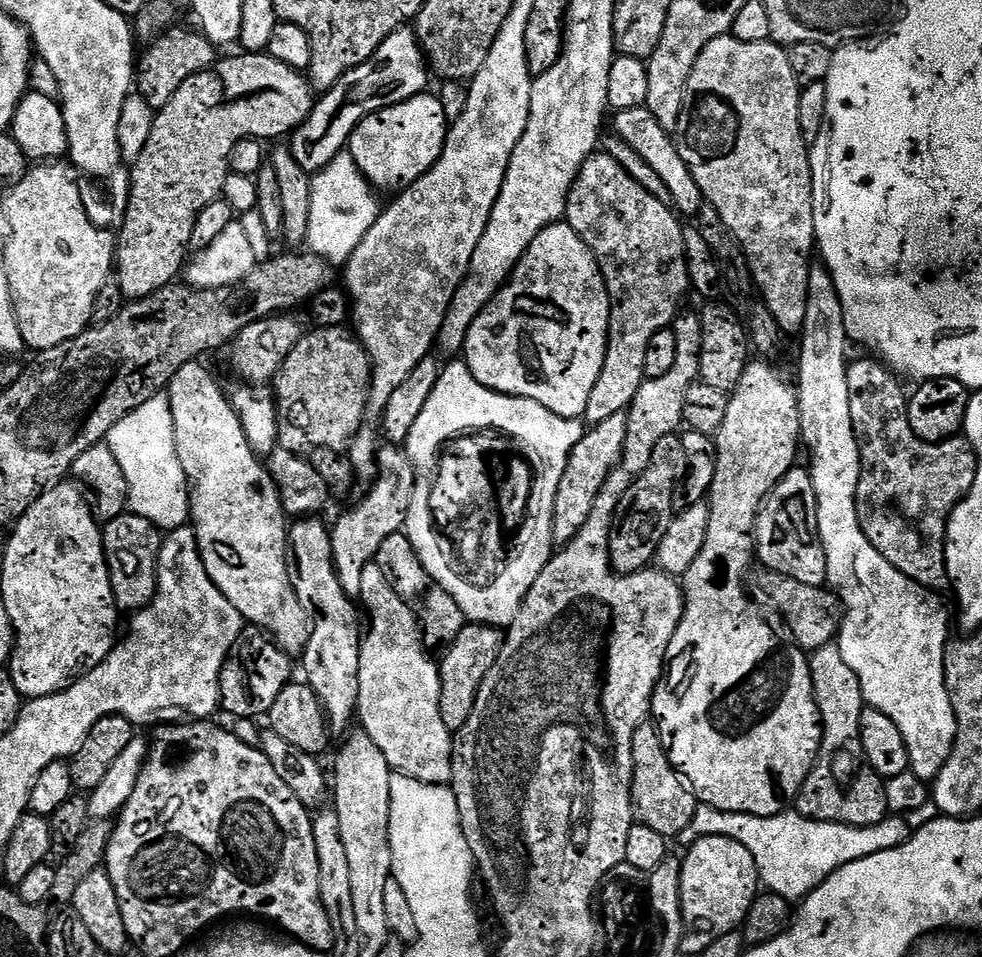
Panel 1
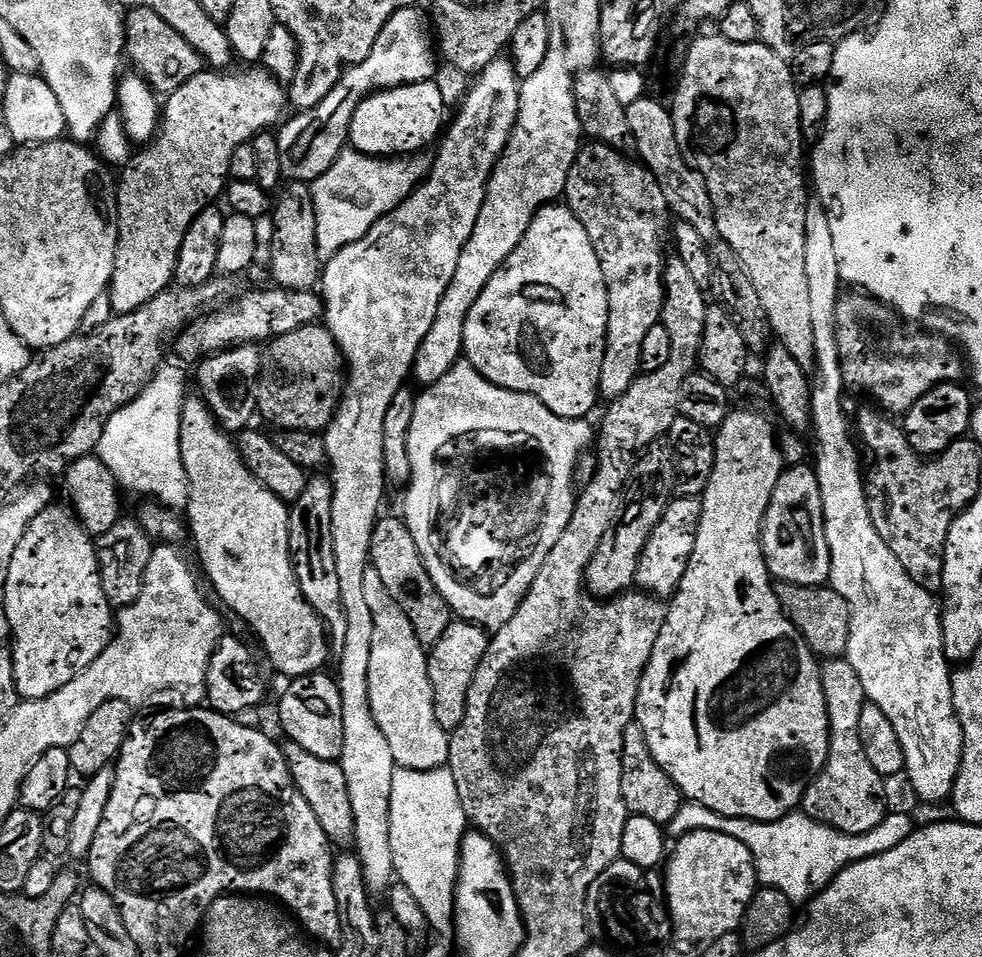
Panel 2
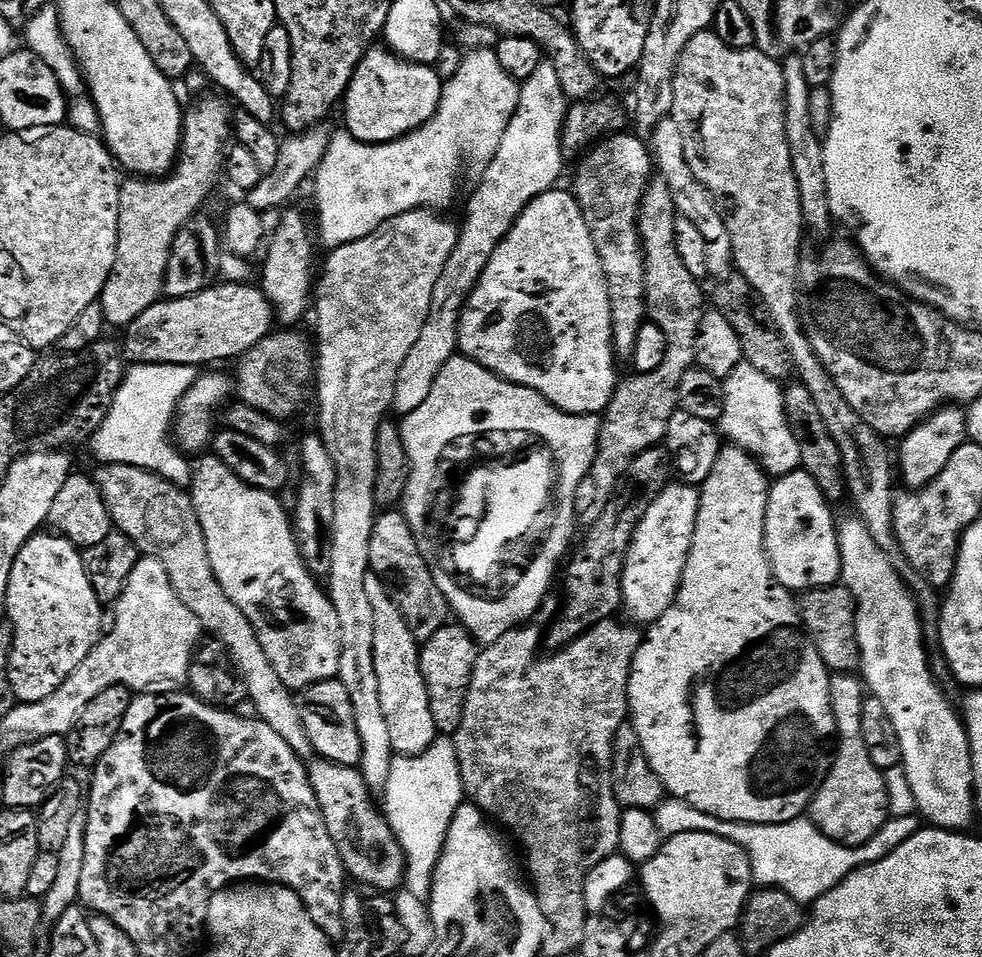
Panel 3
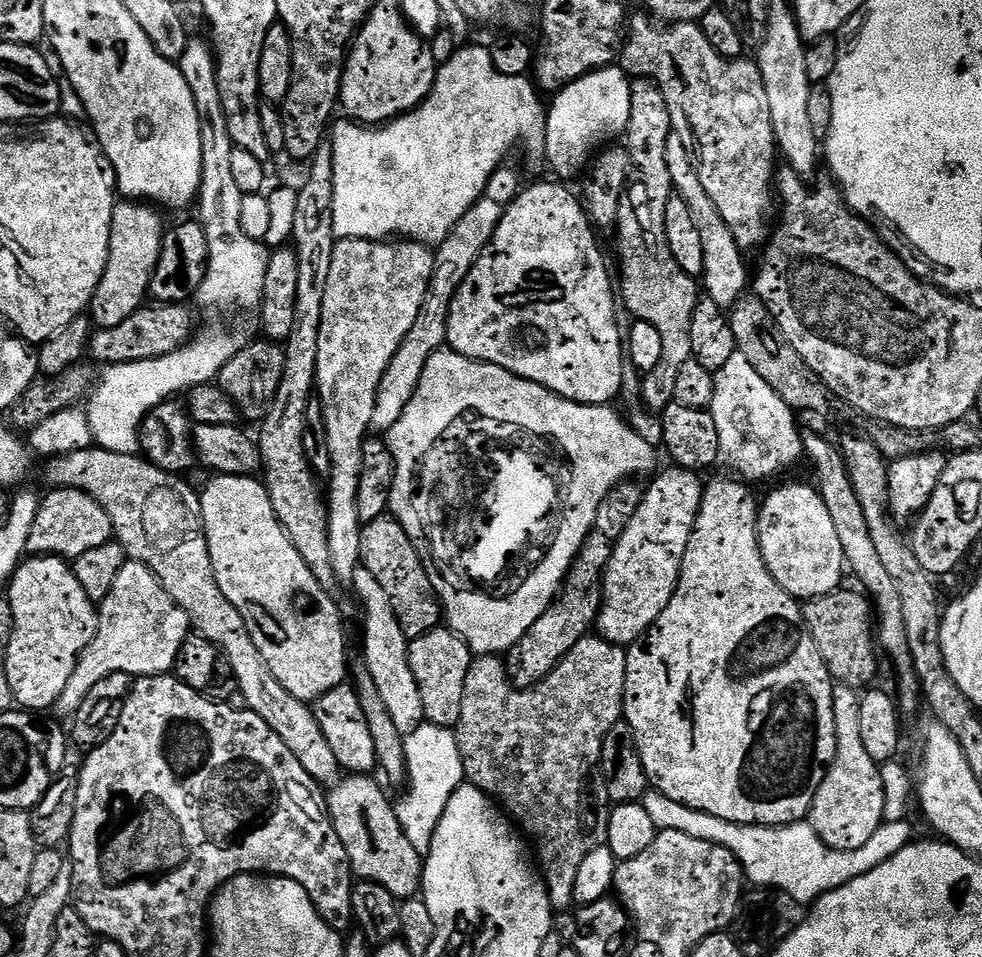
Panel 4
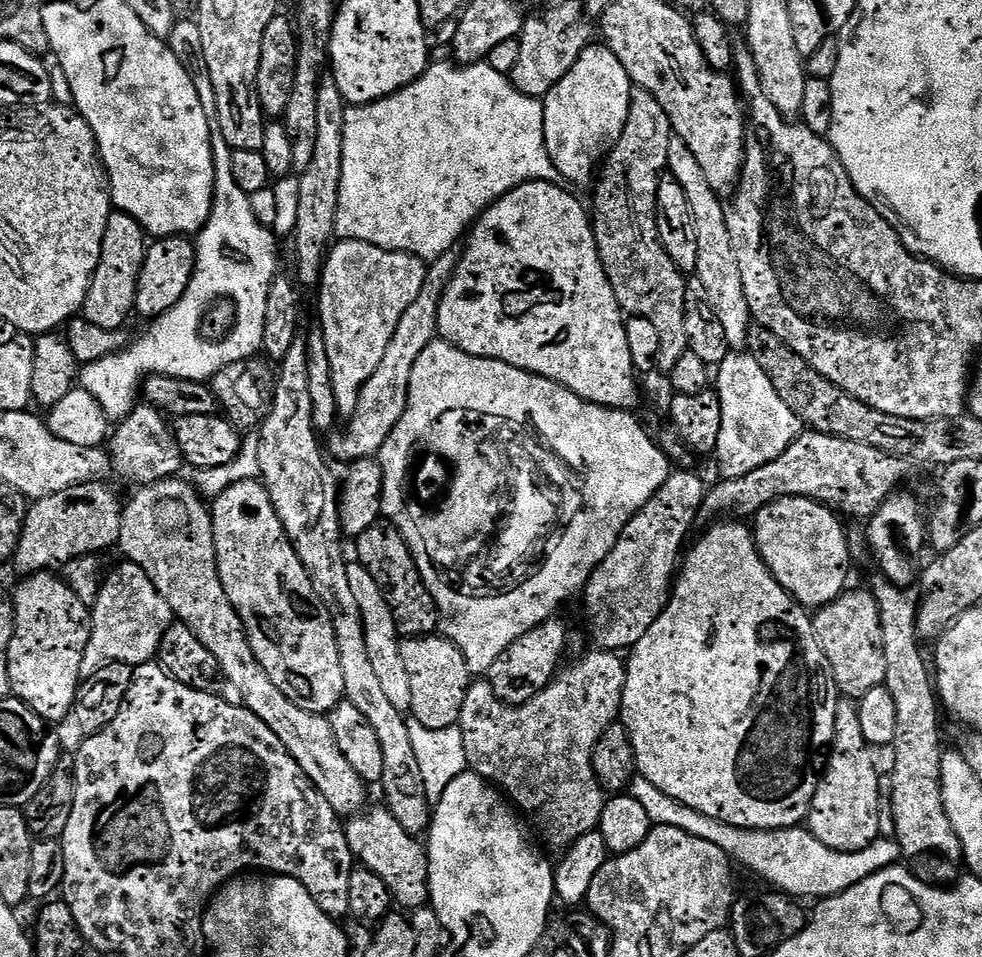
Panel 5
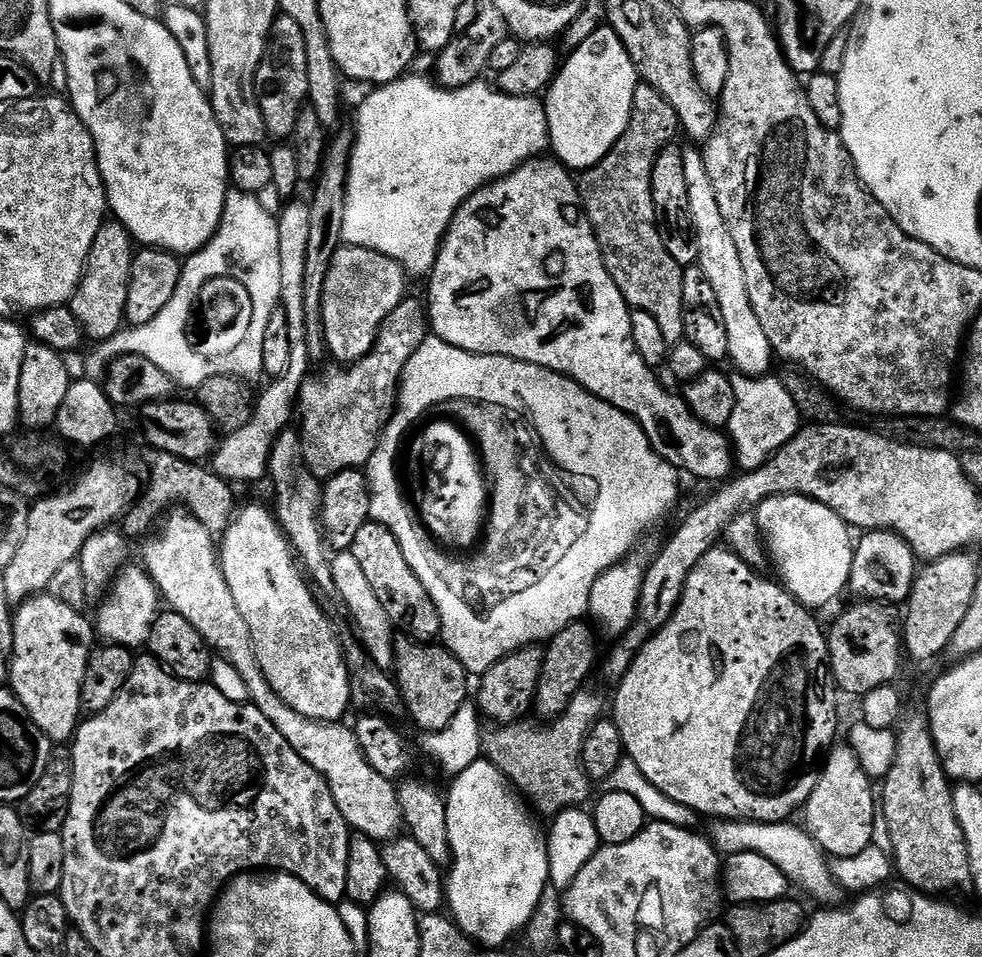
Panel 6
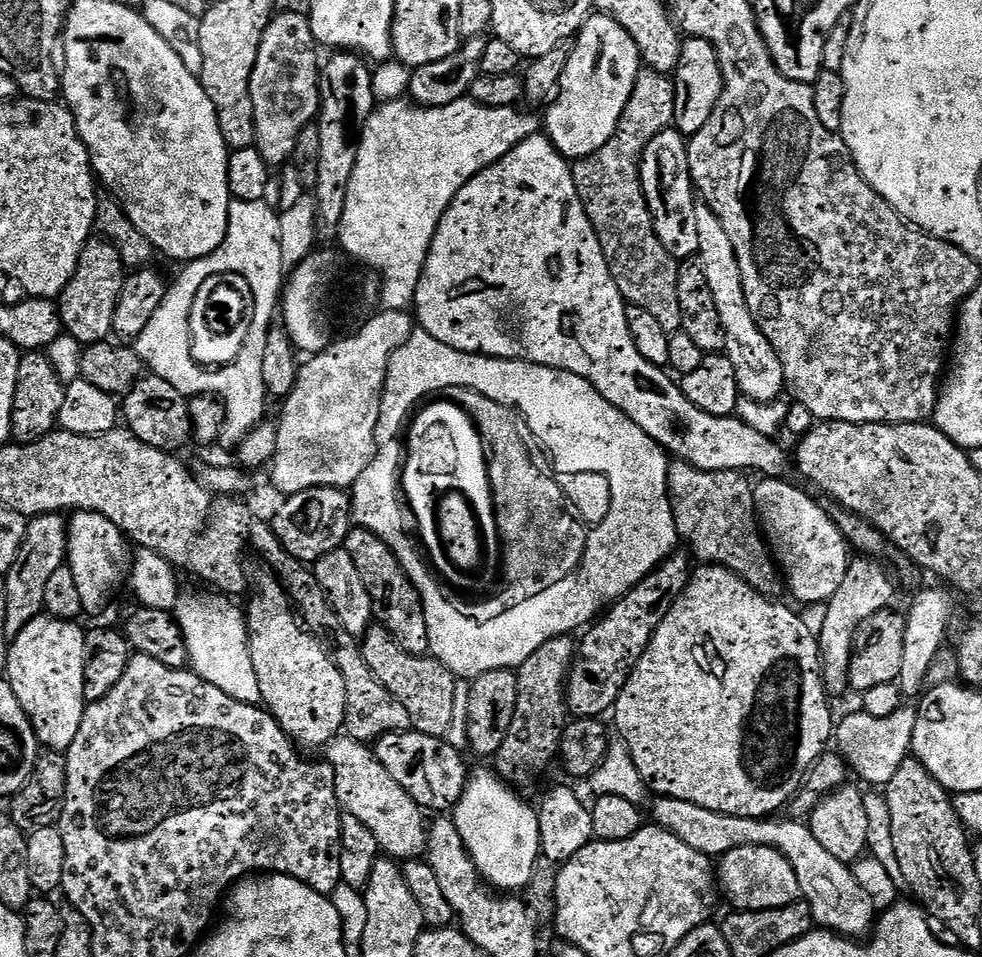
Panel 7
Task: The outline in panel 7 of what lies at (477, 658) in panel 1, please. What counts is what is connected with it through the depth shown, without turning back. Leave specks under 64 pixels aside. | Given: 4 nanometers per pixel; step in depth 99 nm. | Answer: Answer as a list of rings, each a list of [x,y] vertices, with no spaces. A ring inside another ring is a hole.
[[[379,622],[373,623],[359,645],[362,658],[366,658],[366,666],[370,666],[378,682],[382,682],[382,686],[386,686],[386,690],[390,690],[390,694],[406,706],[412,728],[422,734],[447,737],[454,722],[454,694],[458,677],[431,655],[415,656],[402,650],[402,646],[394,642],[392,635]]]

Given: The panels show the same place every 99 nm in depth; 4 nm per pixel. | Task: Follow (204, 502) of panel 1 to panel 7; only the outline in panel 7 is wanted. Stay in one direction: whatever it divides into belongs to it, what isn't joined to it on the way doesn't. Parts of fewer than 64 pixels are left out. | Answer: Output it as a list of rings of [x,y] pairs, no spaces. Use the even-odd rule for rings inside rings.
[[[267,575],[257,584],[255,581],[256,597],[246,607],[250,654],[254,674],[258,674],[260,698],[289,740],[301,749],[323,749],[341,735],[348,705],[346,682],[325,645],[298,619],[284,585],[275,575]]]

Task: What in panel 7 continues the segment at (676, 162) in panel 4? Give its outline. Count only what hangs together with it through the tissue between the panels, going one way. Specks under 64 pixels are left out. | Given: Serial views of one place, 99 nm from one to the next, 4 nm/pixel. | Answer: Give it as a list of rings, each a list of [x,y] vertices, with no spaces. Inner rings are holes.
[[[697,203],[696,217],[700,243],[698,258],[702,262],[702,270],[706,270],[706,282],[710,282],[710,294],[714,294],[716,316],[722,318],[724,352],[736,371],[741,397],[756,400],[758,403],[779,401],[782,396],[780,391],[783,393],[786,388],[782,362],[746,306],[742,270],[734,254],[734,242],[730,242],[730,234],[726,234],[722,222],[718,222],[718,218],[707,204]]]

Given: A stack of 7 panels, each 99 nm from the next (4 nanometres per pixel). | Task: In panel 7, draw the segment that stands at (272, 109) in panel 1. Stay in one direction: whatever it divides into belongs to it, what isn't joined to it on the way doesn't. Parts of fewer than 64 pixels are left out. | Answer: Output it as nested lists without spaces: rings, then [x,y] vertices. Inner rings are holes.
[[[103,238],[88,240],[78,258],[74,278],[70,278],[58,297],[63,331],[83,346],[107,341],[113,335],[114,306],[118,306],[125,279],[126,265],[116,247]]]

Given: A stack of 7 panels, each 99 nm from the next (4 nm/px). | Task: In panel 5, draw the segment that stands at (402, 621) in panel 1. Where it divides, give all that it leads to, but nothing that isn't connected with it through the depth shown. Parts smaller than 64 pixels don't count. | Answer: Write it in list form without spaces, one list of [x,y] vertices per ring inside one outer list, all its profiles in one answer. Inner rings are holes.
[[[359,562],[349,563],[350,587],[354,599],[358,601],[358,610],[362,610],[362,626],[366,626],[366,650],[370,654],[370,663],[374,666],[380,679],[384,693],[393,706],[407,713],[411,709],[410,674],[406,674],[406,666],[402,663],[401,637],[396,631],[396,619],[370,570],[363,568]]]

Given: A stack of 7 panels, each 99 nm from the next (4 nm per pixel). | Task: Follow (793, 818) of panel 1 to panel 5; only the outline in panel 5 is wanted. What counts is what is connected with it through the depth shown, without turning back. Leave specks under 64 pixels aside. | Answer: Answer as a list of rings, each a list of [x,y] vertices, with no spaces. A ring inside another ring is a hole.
[[[637,775],[630,785],[630,794],[638,802],[642,802],[646,814],[650,814],[653,825],[674,826],[678,830],[686,830],[686,834],[694,834],[706,842],[714,842],[726,853],[728,859],[757,872],[764,880],[769,880],[773,889],[779,890],[793,898],[800,896],[838,896],[850,890],[858,882],[870,878],[874,873],[893,867],[896,859],[901,859],[900,845],[892,838],[881,838],[870,846],[857,852],[839,852],[812,837],[812,833],[803,827],[778,828],[761,830],[759,828],[739,828],[726,822],[718,822],[714,818],[706,818],[706,814],[698,814],[685,808],[676,800],[672,800],[658,786],[654,786],[645,778]]]

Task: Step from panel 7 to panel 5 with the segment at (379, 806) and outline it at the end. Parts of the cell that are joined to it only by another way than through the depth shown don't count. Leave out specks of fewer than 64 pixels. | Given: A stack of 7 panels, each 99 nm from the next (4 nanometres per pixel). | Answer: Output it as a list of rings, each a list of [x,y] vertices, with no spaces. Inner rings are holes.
[[[177,478],[146,484],[135,491],[122,508],[124,517],[118,548],[124,551],[123,559],[146,570],[158,594],[166,598],[173,617],[179,623],[190,626],[190,630],[198,634],[202,646],[218,658],[225,681],[242,690],[243,707],[262,718],[262,722],[278,734],[286,750],[296,759],[298,766],[302,766],[322,798],[326,798],[326,802],[330,802],[341,817],[357,815],[365,807],[366,785],[361,776],[354,774],[354,766],[350,766],[346,754],[340,749],[328,716],[294,706],[294,702],[290,702],[290,698],[286,698],[286,694],[270,682],[250,646],[240,615],[234,610],[230,598],[226,598],[216,565],[214,526],[209,505],[195,489]]]

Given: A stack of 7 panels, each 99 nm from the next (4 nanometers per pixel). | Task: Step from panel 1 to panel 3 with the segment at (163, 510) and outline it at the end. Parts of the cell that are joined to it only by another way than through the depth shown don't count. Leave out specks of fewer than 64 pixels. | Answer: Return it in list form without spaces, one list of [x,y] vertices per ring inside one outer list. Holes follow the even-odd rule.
[[[136,364],[124,373],[124,381],[114,394],[114,402],[90,441],[100,464],[138,466],[187,489],[192,483],[193,465],[178,451],[170,433],[174,428],[176,407],[196,381],[197,369],[177,364]]]

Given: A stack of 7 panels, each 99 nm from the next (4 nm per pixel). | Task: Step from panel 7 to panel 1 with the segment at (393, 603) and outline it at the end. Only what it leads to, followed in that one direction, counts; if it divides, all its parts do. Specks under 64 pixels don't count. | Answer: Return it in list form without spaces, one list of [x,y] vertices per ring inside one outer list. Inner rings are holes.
[[[403,531],[390,534],[390,538],[382,542],[382,550],[378,550],[374,562],[382,570],[382,574],[386,574],[386,582],[394,586],[394,594],[398,594],[398,598],[402,598],[402,602],[406,602],[406,606],[410,606],[410,610],[416,615],[420,633],[424,636],[424,647],[432,654],[447,652],[454,638],[462,634],[466,623],[462,606],[458,606],[456,599],[442,590],[442,586],[435,584],[430,574],[426,574],[426,566],[422,566],[414,546],[410,546],[410,538]]]

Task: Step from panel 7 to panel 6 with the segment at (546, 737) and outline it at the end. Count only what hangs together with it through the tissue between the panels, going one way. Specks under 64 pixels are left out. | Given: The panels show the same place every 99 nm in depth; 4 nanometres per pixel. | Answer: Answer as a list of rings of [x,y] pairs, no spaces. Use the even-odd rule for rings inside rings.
[[[577,622],[566,626],[566,630],[558,630],[558,634],[547,641],[544,648],[544,661],[542,662],[542,674],[536,690],[536,702],[534,705],[535,715],[540,715],[539,719],[544,722],[551,722],[556,717],[561,716],[570,706],[574,694],[578,694],[585,687],[584,679],[592,672],[592,667],[597,667],[598,656],[596,660],[596,640],[598,636],[587,623]]]

